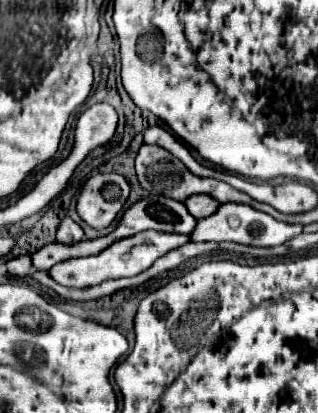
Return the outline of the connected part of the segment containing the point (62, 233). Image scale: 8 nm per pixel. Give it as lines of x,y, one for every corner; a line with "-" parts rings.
65,217
61,221
61,225
57,227
57,241
59,243
77,243
83,239
83,229
71,219
71,217

